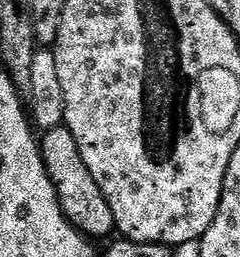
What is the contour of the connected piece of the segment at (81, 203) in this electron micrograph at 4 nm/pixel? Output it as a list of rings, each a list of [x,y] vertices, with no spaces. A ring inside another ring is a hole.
[[[64,124],[44,131],[40,135],[39,145],[41,159],[47,168],[50,180],[57,193],[57,199],[61,205],[61,211],[69,219],[75,229],[81,231],[86,238],[98,240],[108,239],[114,233],[113,217],[111,216],[111,204],[107,204],[107,196],[103,196],[99,184],[95,184],[91,172],[87,172],[87,164],[83,164],[83,156],[79,156],[79,144],[75,144],[75,136]]]

